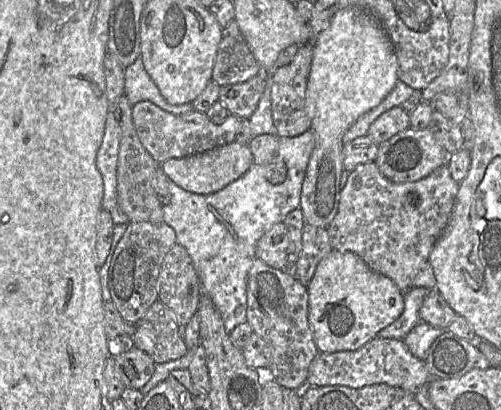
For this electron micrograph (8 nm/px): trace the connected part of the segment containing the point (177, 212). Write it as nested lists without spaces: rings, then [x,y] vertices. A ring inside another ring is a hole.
[[[311,130],[296,137],[279,138],[278,156],[282,157],[286,164],[287,177],[284,182],[277,185],[266,179],[264,166],[254,163],[237,180],[211,194],[191,193],[177,186],[171,180],[168,181],[170,202],[162,207],[164,222],[175,231],[176,243],[184,247],[190,255],[199,278],[202,294],[212,300],[223,319],[225,330],[229,334],[237,325],[247,322],[247,277],[253,261],[256,259],[256,244],[273,225],[283,223],[290,212],[300,207],[303,181],[314,146],[315,136]]]

